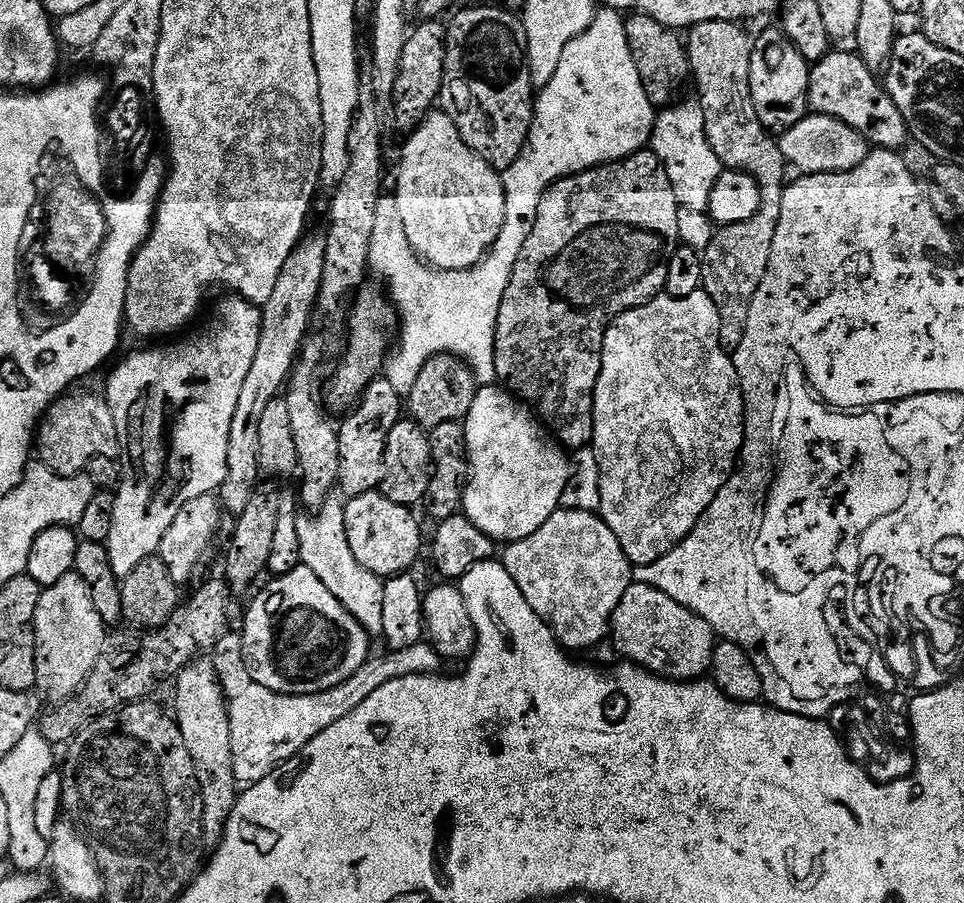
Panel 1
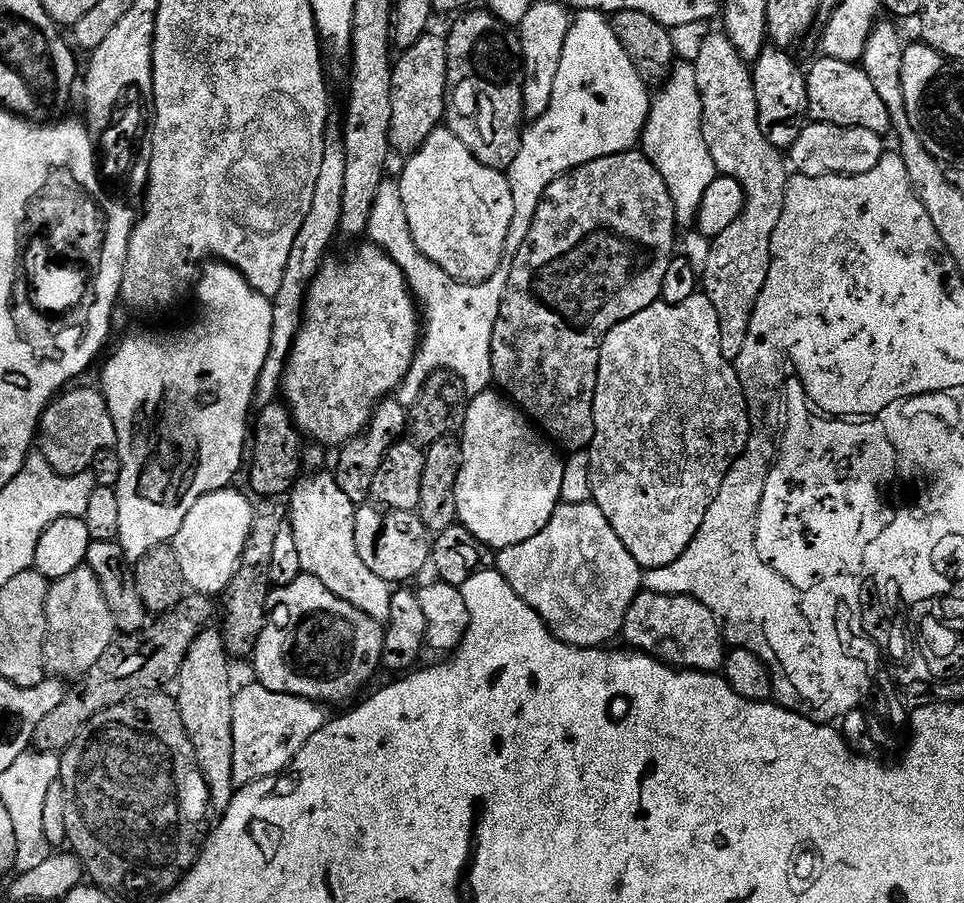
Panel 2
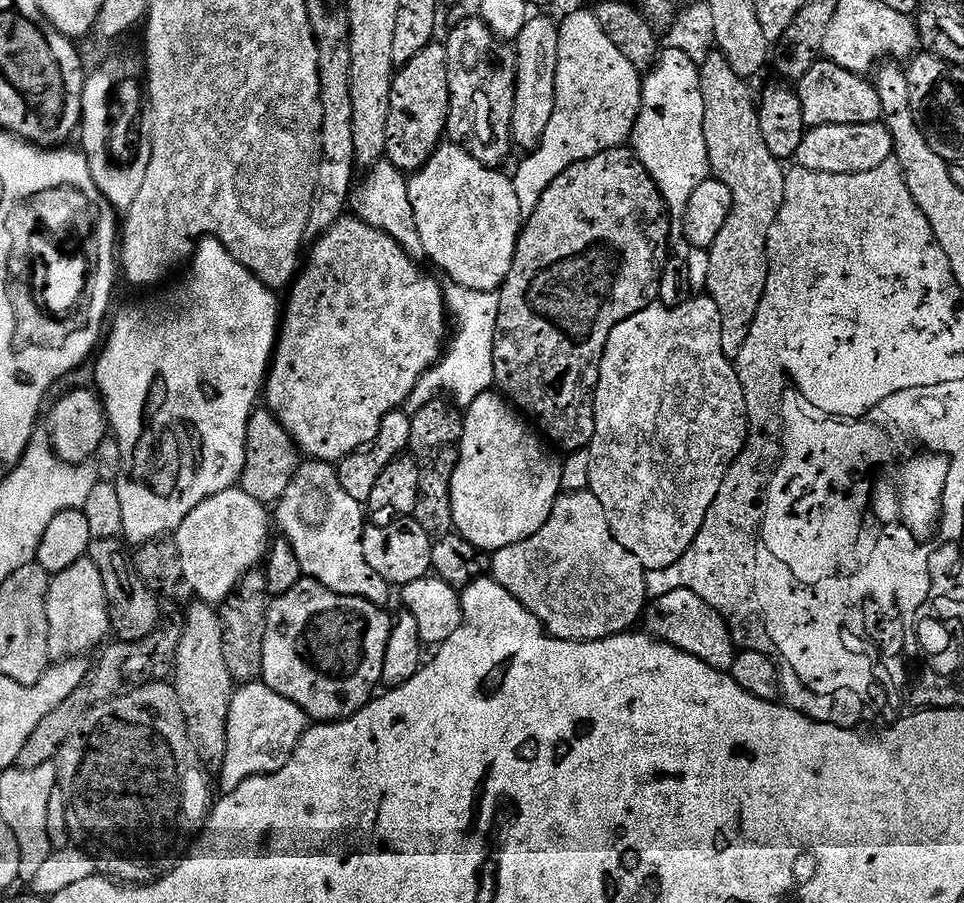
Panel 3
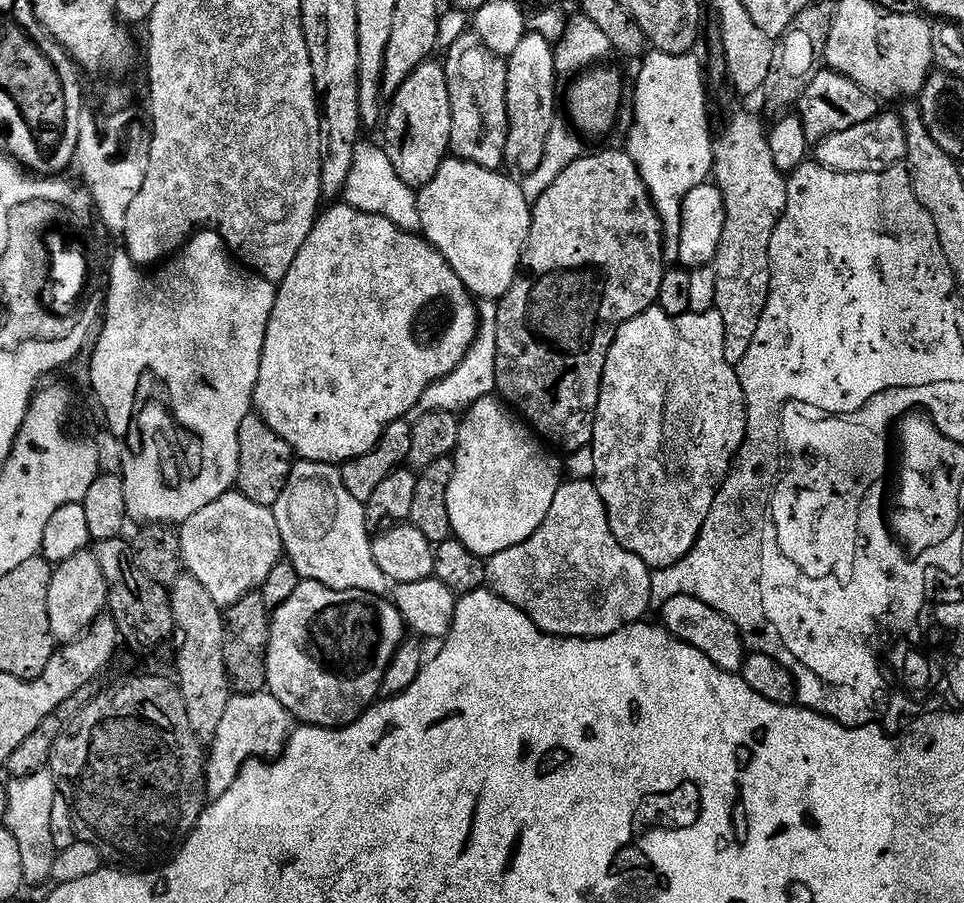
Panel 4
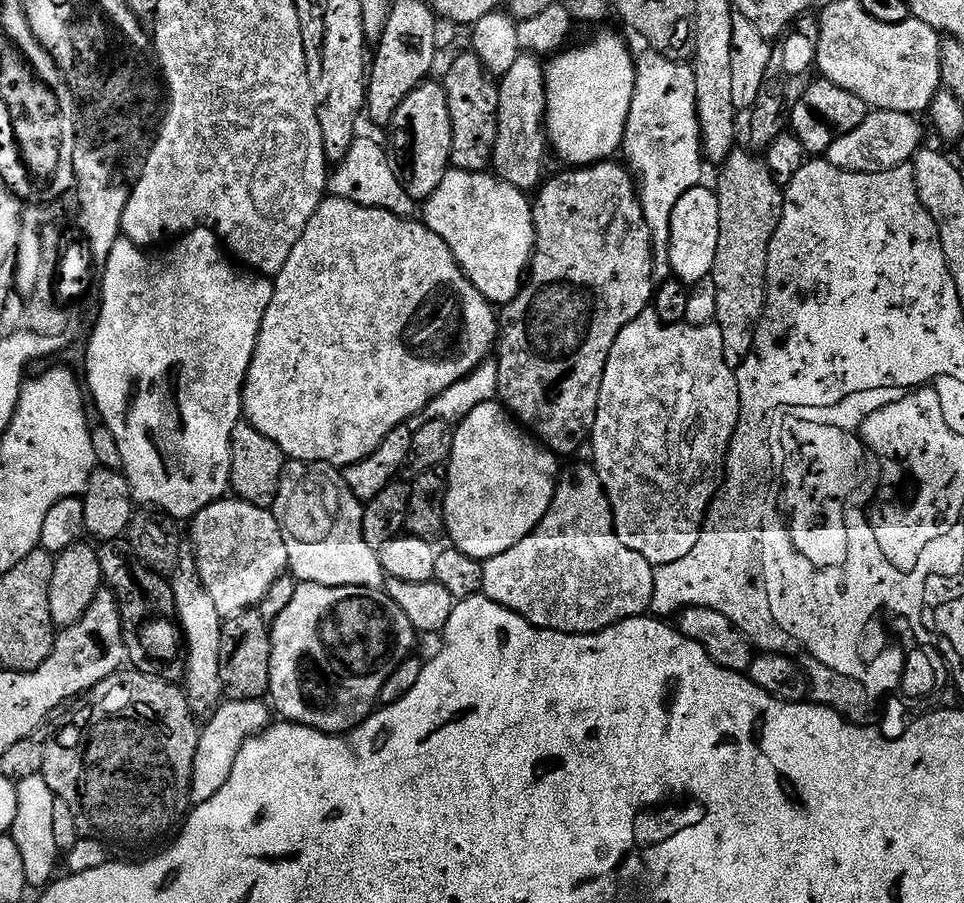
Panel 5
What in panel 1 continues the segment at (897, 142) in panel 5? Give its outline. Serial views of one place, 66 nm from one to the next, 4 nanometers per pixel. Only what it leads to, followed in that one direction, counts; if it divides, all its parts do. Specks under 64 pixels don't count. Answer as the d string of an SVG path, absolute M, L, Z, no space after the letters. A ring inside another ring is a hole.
M809 114L802 122L783 133L778 140L785 161L797 168L797 173L813 176L814 174L830 174L854 170L868 157L870 145L866 137L858 134L846 122L838 122L829 116Z

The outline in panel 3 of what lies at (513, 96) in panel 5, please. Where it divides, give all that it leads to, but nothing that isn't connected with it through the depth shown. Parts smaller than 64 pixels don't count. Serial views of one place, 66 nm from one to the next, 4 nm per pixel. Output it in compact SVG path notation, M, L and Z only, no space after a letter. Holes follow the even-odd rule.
M544 14L533 15L514 41L516 49L516 93L514 94L514 118L512 119L512 142L517 149L531 150L540 145L546 125L554 118L556 105L556 67L558 58L557 21L547 20Z

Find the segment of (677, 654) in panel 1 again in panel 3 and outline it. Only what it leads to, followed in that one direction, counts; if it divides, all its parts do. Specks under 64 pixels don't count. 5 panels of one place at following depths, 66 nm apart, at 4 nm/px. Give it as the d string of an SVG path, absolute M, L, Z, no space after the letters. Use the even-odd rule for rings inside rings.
M670 590L670 594L662 594L655 597L646 608L647 631L655 636L663 644L674 646L702 662L706 666L714 666L714 670L725 674L731 673L734 666L734 658L738 651L736 643L728 629L728 623L694 590Z

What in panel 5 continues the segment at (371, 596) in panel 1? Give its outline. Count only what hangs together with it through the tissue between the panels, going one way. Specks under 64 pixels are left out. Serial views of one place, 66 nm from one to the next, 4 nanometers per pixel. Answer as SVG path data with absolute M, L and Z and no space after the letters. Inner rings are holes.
M288 460L278 486L274 515L286 542L291 575L297 581L331 588L385 587L377 549L366 546L362 534L364 504L350 494L341 469Z

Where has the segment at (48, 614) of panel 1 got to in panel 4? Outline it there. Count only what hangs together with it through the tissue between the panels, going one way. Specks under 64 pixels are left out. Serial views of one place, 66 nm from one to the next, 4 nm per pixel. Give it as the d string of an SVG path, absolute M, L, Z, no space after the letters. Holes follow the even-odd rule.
M85 550L74 554L74 558L66 558L66 562L55 565L50 578L50 630L61 645L76 640L96 621L108 607L108 579L104 577L102 566L98 566L95 551Z

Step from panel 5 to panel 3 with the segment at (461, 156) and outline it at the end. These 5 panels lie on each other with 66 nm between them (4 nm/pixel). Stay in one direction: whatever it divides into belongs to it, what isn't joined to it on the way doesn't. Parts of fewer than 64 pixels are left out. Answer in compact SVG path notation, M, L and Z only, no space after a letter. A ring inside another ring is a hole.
M479 18L455 25L451 31L448 40L446 39L450 78L447 139L459 148L465 148L478 162L489 166L500 166L500 163L514 152L512 119L516 93L516 49L511 43L499 40Z

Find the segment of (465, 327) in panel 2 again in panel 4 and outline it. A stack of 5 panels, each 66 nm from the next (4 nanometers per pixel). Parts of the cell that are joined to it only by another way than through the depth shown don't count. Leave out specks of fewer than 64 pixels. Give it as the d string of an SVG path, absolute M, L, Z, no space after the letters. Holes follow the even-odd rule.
M379 143L357 144L354 150L354 164L350 166L342 200L354 210L362 210L366 214L386 218L402 230L420 232L418 195L414 189L406 186L406 182L402 182L402 178L398 178L398 173L394 171L394 165L390 163L386 150ZM484 302L479 305L480 328L476 331L476 340L470 346L466 358L446 378L434 382L422 394L410 416L413 421L426 418L431 412L454 412L463 414L482 398L496 392L496 304Z

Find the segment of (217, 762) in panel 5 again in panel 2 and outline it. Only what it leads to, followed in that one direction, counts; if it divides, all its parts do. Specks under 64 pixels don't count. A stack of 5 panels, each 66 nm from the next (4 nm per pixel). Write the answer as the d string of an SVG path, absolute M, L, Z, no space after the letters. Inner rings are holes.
M252 682L252 685L249 688L244 688L235 693L234 699L232 701L232 705L234 706L234 782L238 786L243 786L246 784L253 784L255 780L261 780L262 778L266 778L267 776L276 776L280 772L284 771L285 768L291 764L292 760L299 752L302 750L302 746L306 742L310 742L310 738L314 738L314 734L318 734L318 730L322 730L324 725L328 723L330 716L329 713L326 714L325 705L315 701L315 700L307 700L306 698L302 698L301 696L291 696L290 694L278 694L274 690L270 690L269 688L264 688L259 684L259 682Z

